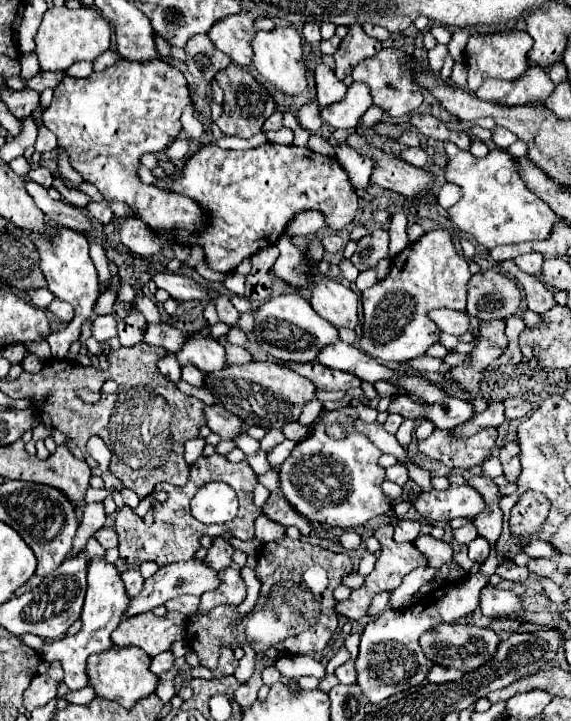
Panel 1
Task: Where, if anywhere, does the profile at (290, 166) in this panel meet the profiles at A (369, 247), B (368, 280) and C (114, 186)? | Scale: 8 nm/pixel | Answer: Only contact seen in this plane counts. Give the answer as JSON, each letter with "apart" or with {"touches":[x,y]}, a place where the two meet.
{"A":"apart","B":"apart","C":{"touches":[198,207]}}

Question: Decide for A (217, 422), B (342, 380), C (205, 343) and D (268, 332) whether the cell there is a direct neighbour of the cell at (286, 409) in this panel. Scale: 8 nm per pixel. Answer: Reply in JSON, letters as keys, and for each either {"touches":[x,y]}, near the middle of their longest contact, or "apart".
{"A":{"touches":[229,411]},"B":{"touches":[300,375]},"C":{"touches":[216,370]},"D":{"touches":[277,361]}}

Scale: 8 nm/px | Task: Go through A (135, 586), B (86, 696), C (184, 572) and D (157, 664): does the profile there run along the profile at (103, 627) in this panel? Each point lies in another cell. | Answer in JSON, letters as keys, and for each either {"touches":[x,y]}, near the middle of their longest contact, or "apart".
{"A":{"touches":[123,585]},"B":{"touches":[80,688]},"C":{"touches":[126,606]},"D":"apart"}

